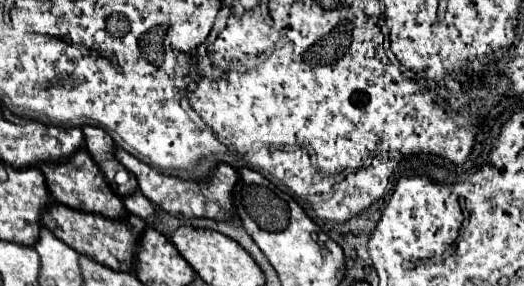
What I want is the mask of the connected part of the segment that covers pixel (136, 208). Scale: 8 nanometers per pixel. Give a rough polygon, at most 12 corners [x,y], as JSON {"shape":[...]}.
{"shape":[[141,192],[121,198],[127,212],[147,220],[155,206]]}

